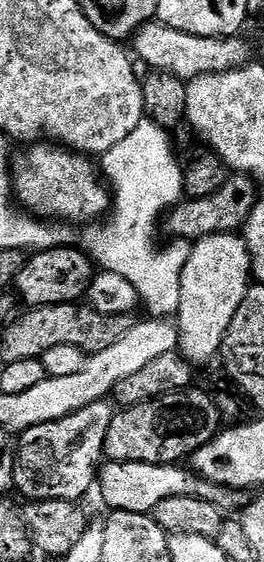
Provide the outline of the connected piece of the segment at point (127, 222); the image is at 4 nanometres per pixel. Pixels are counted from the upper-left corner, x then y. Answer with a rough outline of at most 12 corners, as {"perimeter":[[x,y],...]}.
{"perimeter":[[149,118],[100,155],[106,226],[80,245],[172,319],[194,243],[157,250],[185,193],[170,131]]}

